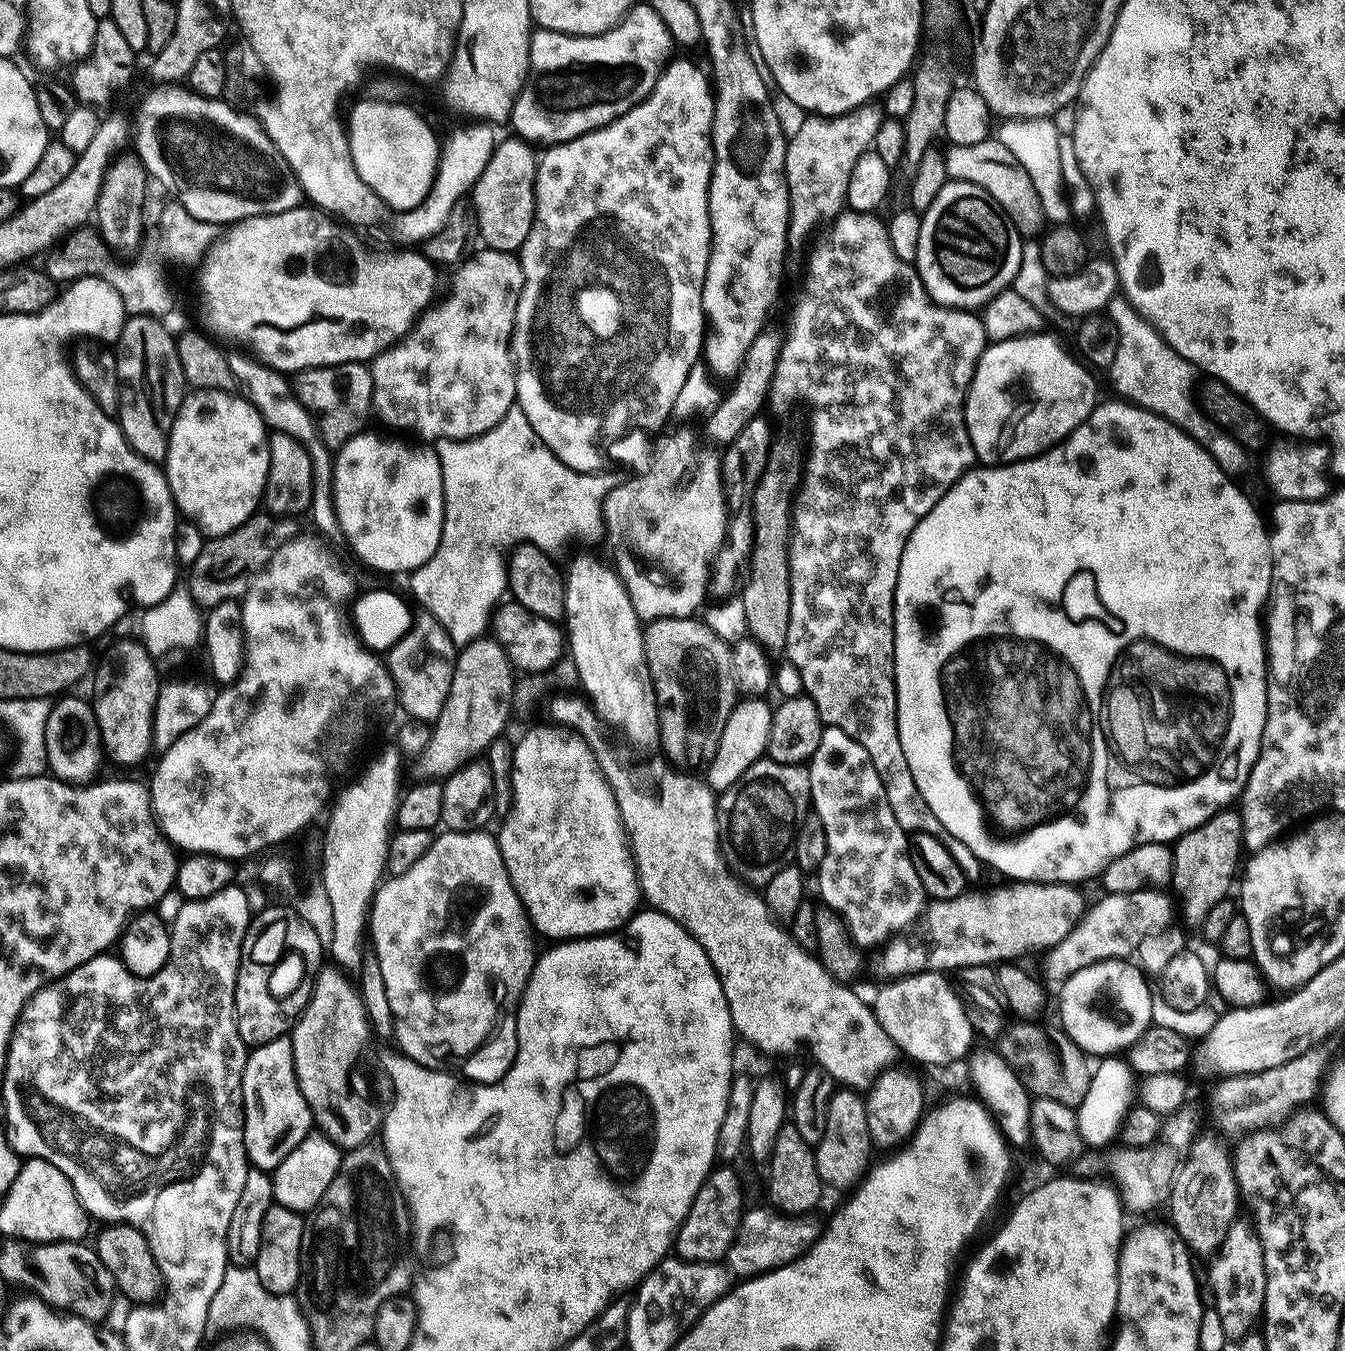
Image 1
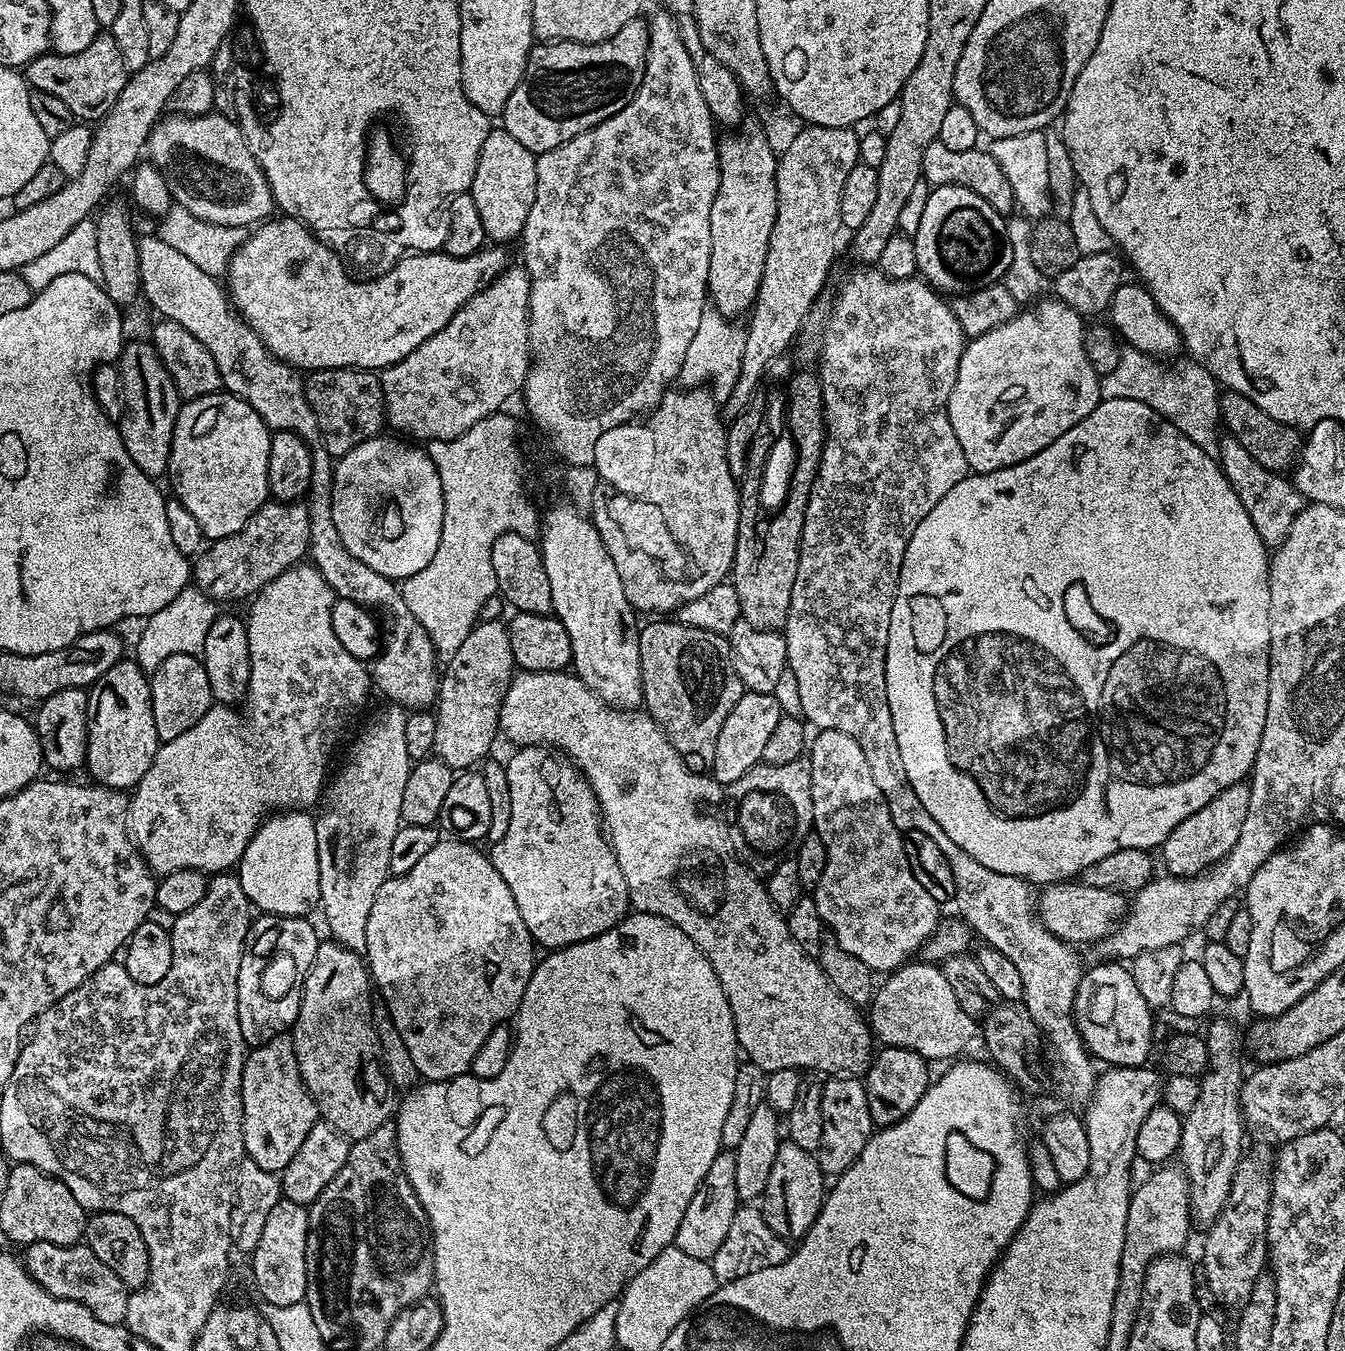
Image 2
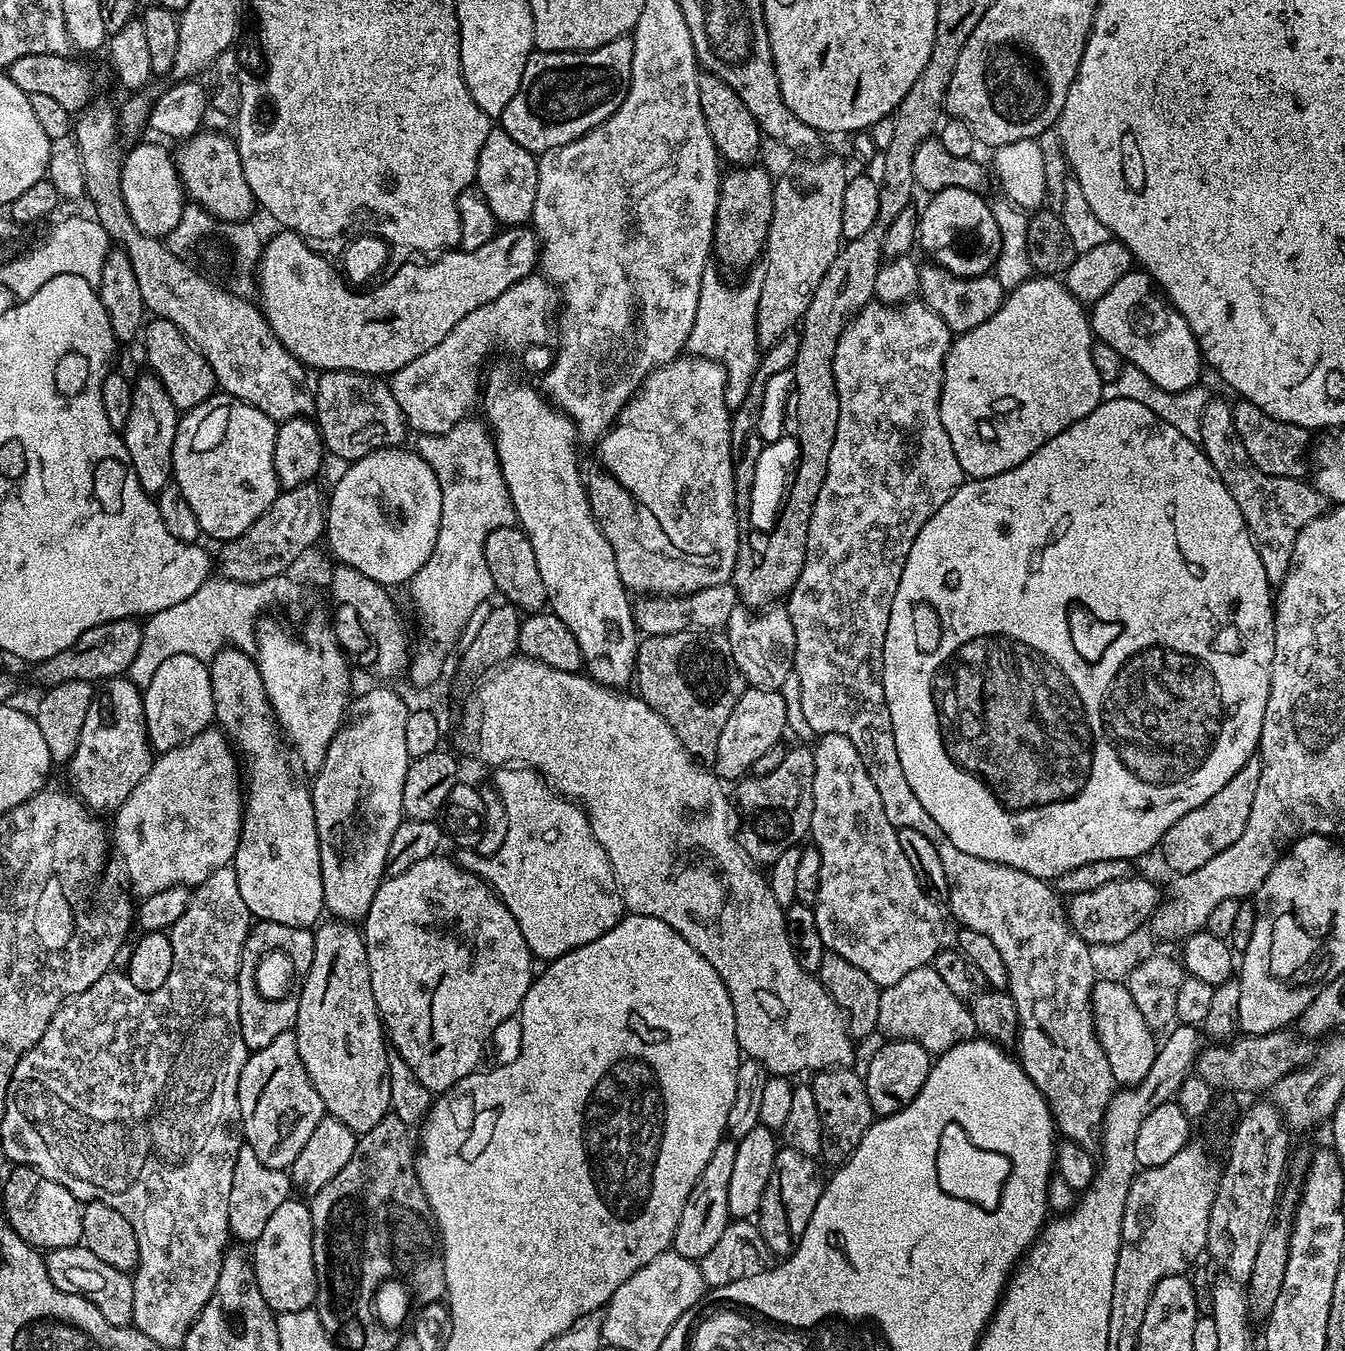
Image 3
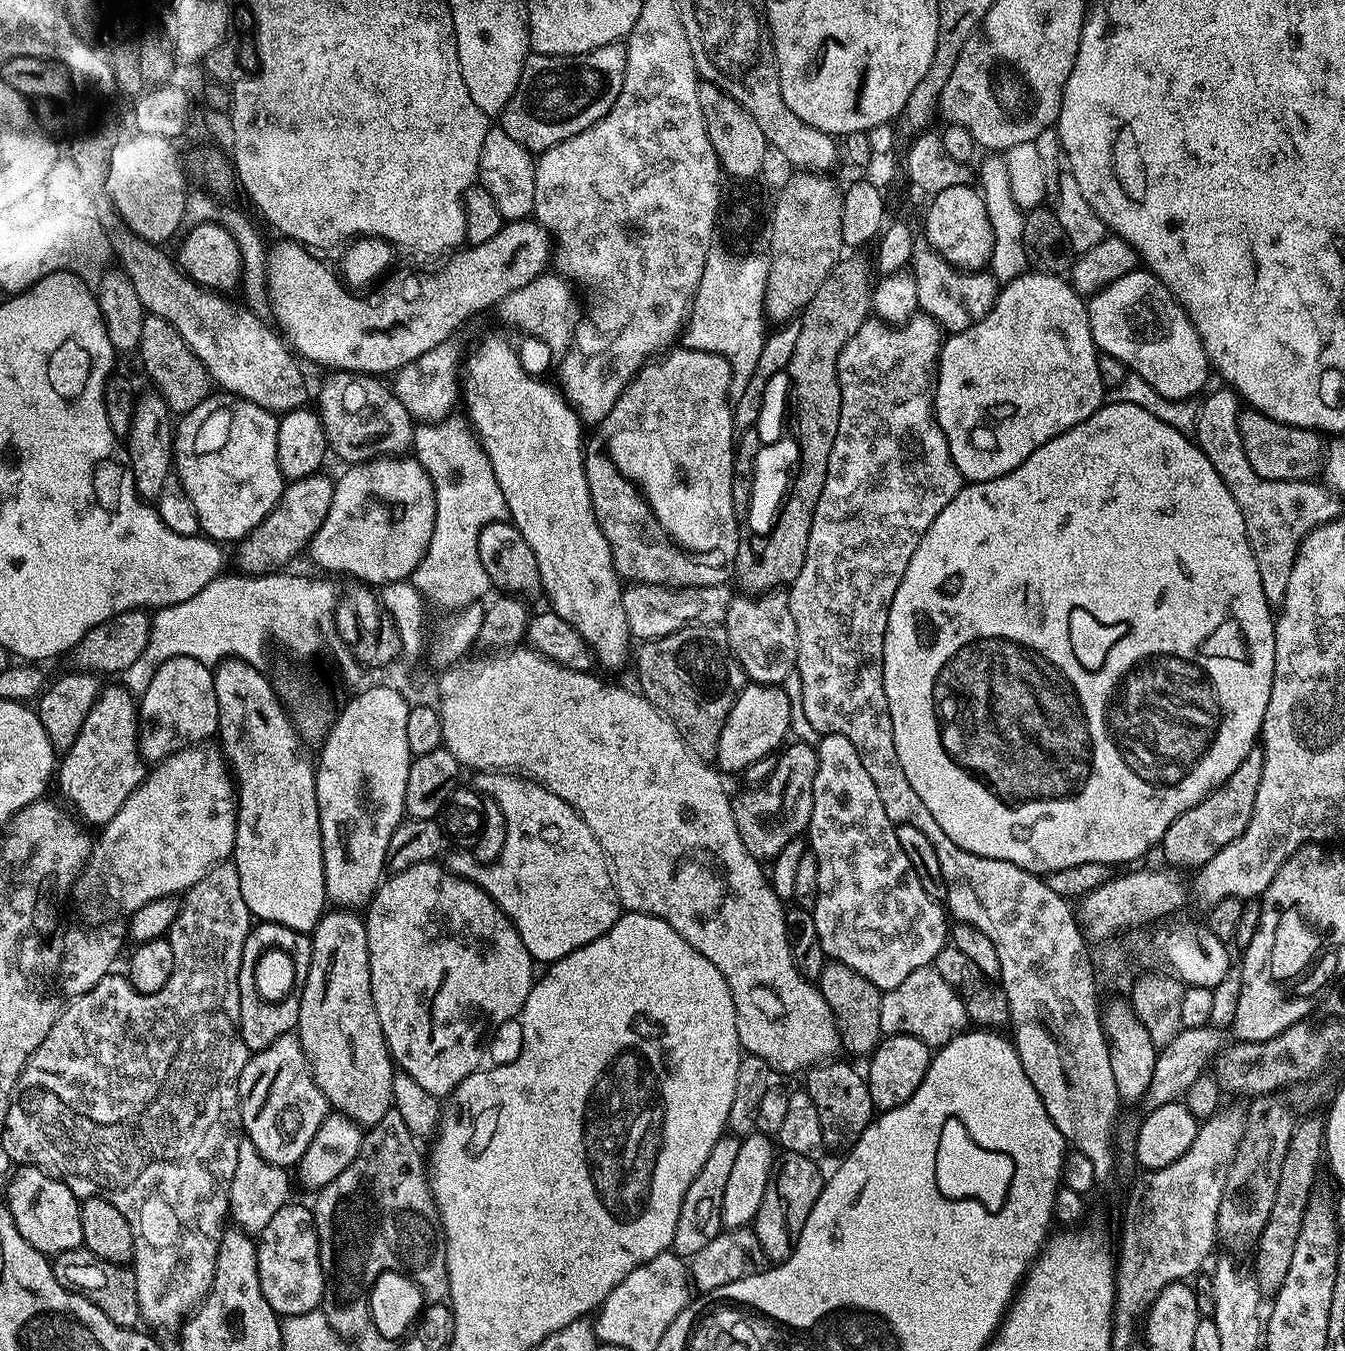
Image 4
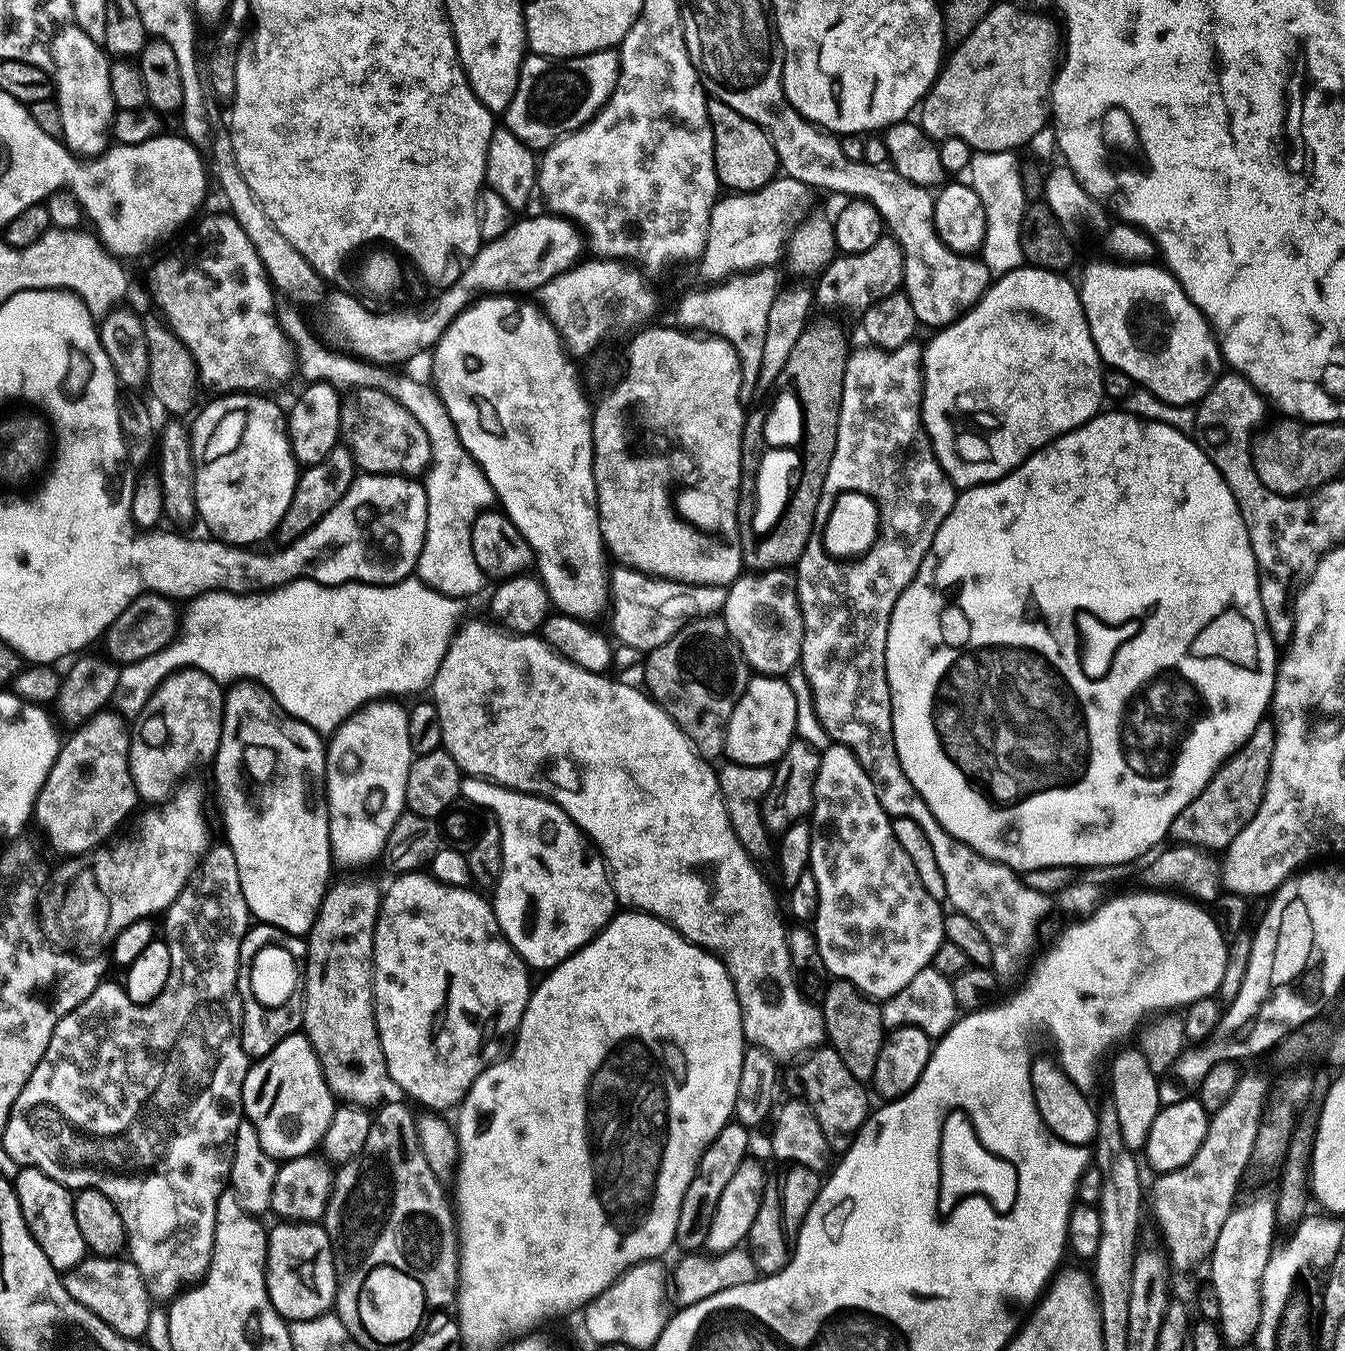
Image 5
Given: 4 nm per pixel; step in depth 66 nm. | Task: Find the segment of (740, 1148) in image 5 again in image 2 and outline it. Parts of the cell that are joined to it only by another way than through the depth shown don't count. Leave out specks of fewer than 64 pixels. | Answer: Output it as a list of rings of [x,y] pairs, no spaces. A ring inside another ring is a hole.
[[[721,1150],[710,1162],[710,1170],[706,1170],[706,1178],[694,1190],[694,1198],[690,1198],[690,1206],[686,1206],[686,1214],[682,1214],[682,1226],[678,1226],[674,1246],[690,1258],[711,1261],[718,1248],[729,1233],[730,1222],[741,1203],[738,1192],[734,1186],[734,1162],[736,1153],[732,1150]]]

